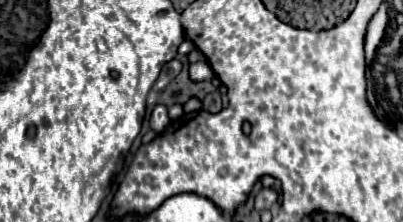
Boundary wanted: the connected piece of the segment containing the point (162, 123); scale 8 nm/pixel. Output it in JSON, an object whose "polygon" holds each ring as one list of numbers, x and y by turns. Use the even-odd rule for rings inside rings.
{"polygon":[[164,105,154,107,152,117,150,117,150,127,154,129,154,133,162,133,166,127,170,125,170,117,168,117,168,109]]}

